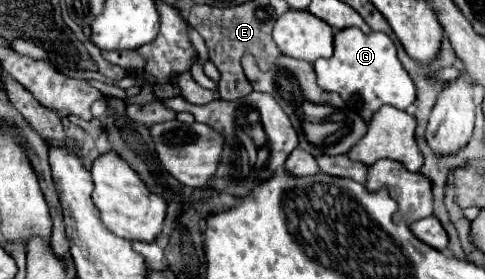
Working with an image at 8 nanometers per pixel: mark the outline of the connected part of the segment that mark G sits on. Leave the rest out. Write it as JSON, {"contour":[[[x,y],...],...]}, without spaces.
{"contour":[[[358,27],[340,29],[334,35],[334,55],[330,59],[314,61],[318,85],[324,91],[336,91],[346,105],[356,111],[366,123],[382,105],[408,109],[416,99],[416,89],[406,69],[402,67],[392,39],[382,31],[364,35]]]}

